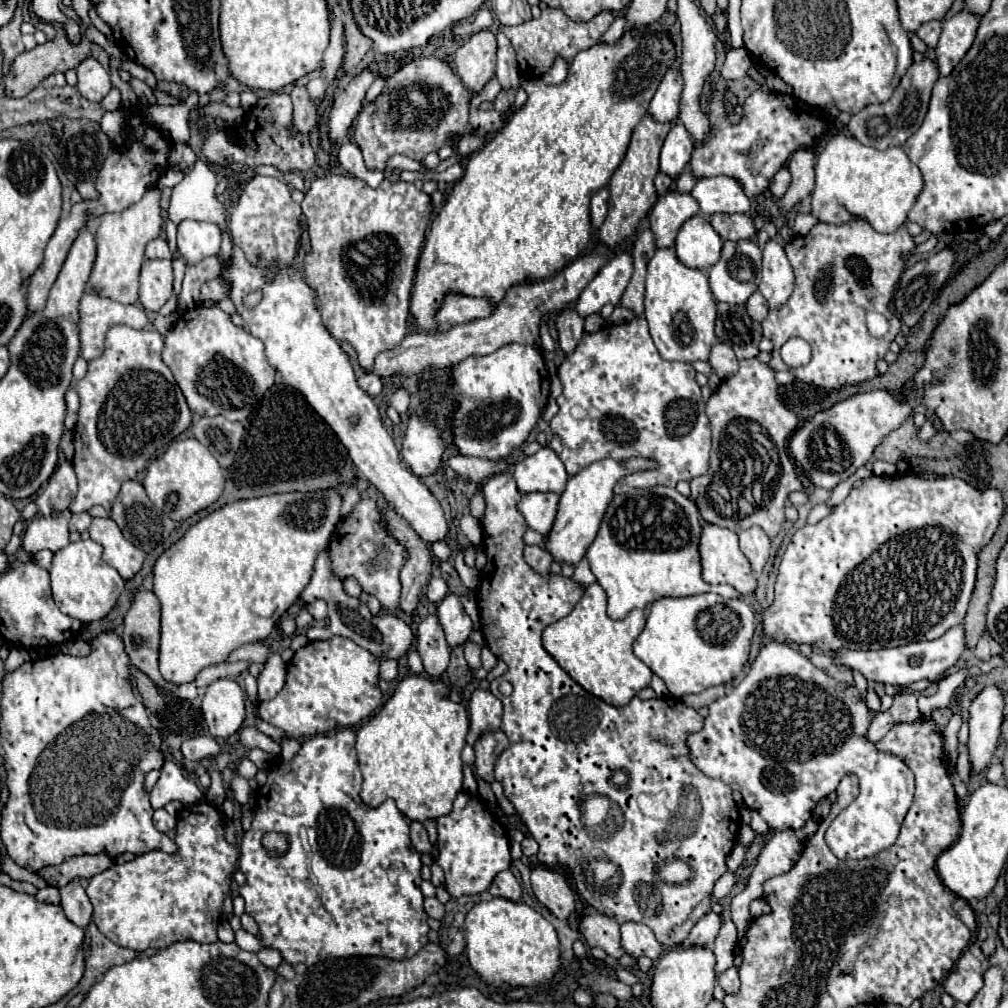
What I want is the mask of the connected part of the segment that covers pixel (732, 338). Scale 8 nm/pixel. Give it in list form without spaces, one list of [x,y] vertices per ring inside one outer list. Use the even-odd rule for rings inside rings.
[[[719,302],[717,312],[721,312],[721,316],[717,318],[717,326],[715,326],[717,338],[721,342],[729,342],[739,360],[757,356],[759,354],[757,344],[763,338],[761,324],[759,324],[759,332],[755,332],[745,306],[731,306],[731,304]],[[741,314],[745,314],[747,320]]]

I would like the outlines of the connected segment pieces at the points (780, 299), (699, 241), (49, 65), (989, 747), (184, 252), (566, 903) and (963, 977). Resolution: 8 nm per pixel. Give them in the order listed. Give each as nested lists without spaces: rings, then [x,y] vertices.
[[[769,240],[763,246],[763,278],[759,284],[759,292],[767,298],[769,308],[783,306],[793,292],[793,284],[793,268],[783,246],[775,240]]]
[[[701,214],[689,218],[675,238],[677,258],[689,268],[711,268],[719,260],[721,248],[723,240]]]
[[[57,26],[57,36],[55,36],[55,40],[45,42],[45,44],[39,44],[39,46],[35,46],[35,48],[29,50],[29,52],[25,50],[25,52],[21,52],[21,54],[15,58],[15,62],[11,64],[13,80],[11,80],[11,74],[7,74],[7,78],[5,78],[5,96],[9,96],[9,98],[23,98],[23,96],[29,94],[33,88],[37,88],[39,82],[41,82],[43,78],[47,78],[49,74],[65,72],[65,70],[69,70],[69,68],[77,68],[77,64],[81,64],[81,62],[83,62],[85,58],[89,58],[89,56],[97,58],[105,68],[109,68],[109,54],[107,54],[101,46],[89,42],[87,38],[83,38],[81,44],[75,46],[75,44],[71,44],[71,42],[67,40],[65,30],[63,30],[61,26]]]
[[[987,686],[969,708],[969,760],[971,774],[981,774],[991,762],[999,742],[999,728],[1003,722],[1003,694],[997,686]]]
[[[183,220],[177,228],[177,250],[189,262],[197,264],[207,256],[217,256],[221,230],[211,222]]]
[[[533,868],[531,886],[541,904],[545,904],[557,918],[567,918],[575,910],[575,892],[567,878],[551,868]]]
[[[955,968],[945,980],[945,992],[949,992],[955,998],[955,1002],[969,1004],[973,996],[981,990],[981,984],[983,984],[983,976],[979,972]]]

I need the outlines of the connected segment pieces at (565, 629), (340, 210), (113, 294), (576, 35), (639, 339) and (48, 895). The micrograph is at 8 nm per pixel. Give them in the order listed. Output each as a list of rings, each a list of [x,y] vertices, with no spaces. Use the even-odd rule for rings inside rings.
[[[597,582],[587,586],[573,612],[543,630],[543,646],[559,662],[559,666],[589,694],[611,706],[625,706],[633,696],[637,696],[639,690],[651,684],[653,676],[653,672],[633,654],[633,642],[645,628],[647,612],[633,610],[623,620],[611,620],[605,608],[605,590]]]
[[[337,174],[313,180],[301,208],[307,216],[307,231],[313,246],[313,252],[307,254],[303,264],[305,280],[317,292],[317,306],[321,306],[325,326],[337,340],[347,340],[357,350],[361,368],[371,372],[377,354],[393,350],[407,334],[411,286],[425,230],[431,222],[431,198],[411,182],[393,184],[385,178],[379,188],[369,188],[359,178]]]
[[[149,188],[145,196],[119,214],[103,214],[99,228],[95,232],[97,240],[97,260],[89,278],[89,288],[99,296],[117,300],[121,304],[135,304],[139,290],[139,268],[143,264],[145,246],[149,240],[157,238],[163,226],[161,218],[161,190]]]
[[[545,8],[539,18],[531,18],[525,24],[519,26],[507,27],[501,26],[500,30],[510,39],[516,52],[518,66],[520,71],[525,73],[523,79],[541,78],[553,64],[555,56],[563,56],[567,62],[575,58],[577,52],[587,50],[595,46],[601,38],[601,34],[613,24],[613,14],[611,12],[601,12],[589,22],[573,22],[561,8]]]
[[[633,318],[619,326],[605,326],[593,334],[583,334],[577,348],[565,356],[559,364],[559,380],[563,392],[557,398],[559,412],[551,418],[551,430],[561,438],[563,452],[561,462],[567,474],[573,476],[581,468],[589,466],[603,456],[625,462],[629,458],[655,460],[657,468],[651,472],[633,472],[619,480],[615,492],[625,494],[633,488],[651,486],[675,486],[681,480],[693,480],[709,470],[711,452],[711,426],[705,414],[705,402],[701,398],[699,384],[695,382],[695,368],[689,362],[663,360],[653,344],[645,318]]]
[[[45,886],[37,892],[35,896],[39,902],[49,902],[49,904],[57,904],[59,902],[59,888],[57,886]]]

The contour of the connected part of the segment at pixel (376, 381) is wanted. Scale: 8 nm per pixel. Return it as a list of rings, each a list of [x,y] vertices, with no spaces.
[[[363,374],[357,382],[371,396],[379,396],[379,392],[383,390],[383,382],[381,382],[381,378],[377,374]]]

